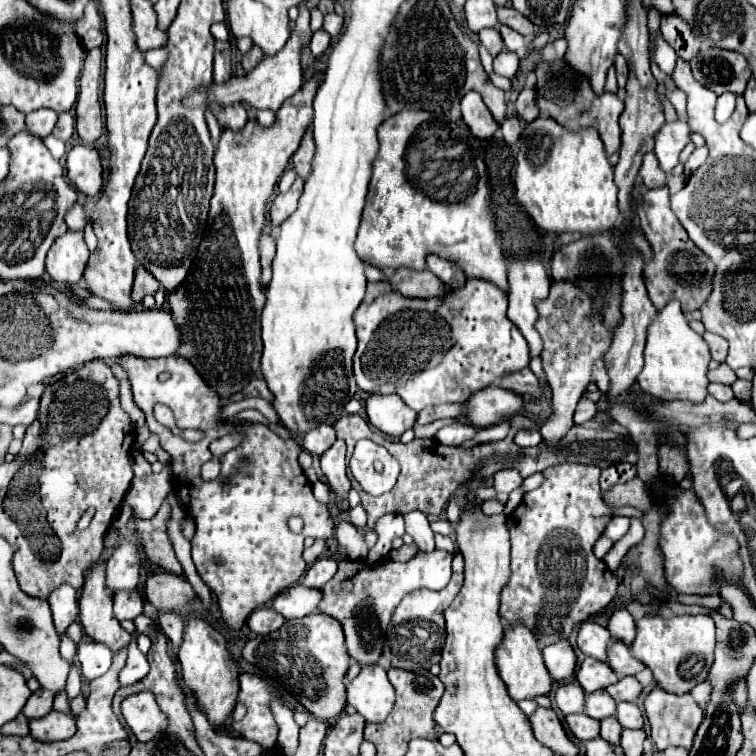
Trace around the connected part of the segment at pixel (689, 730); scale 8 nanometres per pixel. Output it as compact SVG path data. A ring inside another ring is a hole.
M655 686L647 698L645 698L645 712L647 712L647 720L651 724L651 738L655 742L655 746L659 750L665 750L669 746L683 746L689 748L693 744L693 736L703 720L703 710L699 708L699 704L693 700L691 694L669 694L663 688Z

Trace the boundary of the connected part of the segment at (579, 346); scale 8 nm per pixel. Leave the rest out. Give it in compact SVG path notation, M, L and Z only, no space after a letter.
M553 282L547 300L537 304L539 320L535 324L543 338L543 370L551 386L553 414L547 424L541 426L541 436L545 444L555 444L573 426L573 412L579 398L585 394L595 360L601 360L611 346L611 332L607 330L603 316L595 308L595 302L583 288L571 282Z

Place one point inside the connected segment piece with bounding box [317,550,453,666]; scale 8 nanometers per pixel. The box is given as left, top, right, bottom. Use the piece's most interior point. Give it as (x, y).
(362, 597)

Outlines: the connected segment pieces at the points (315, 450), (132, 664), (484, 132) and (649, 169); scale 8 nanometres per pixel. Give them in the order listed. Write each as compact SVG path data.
M321 424L321 426L309 430L309 432L303 436L303 450L309 452L309 454L321 456L327 448L331 448L331 444L333 444L335 440L337 440L337 438L335 438L333 426Z
M135 636L129 644L129 658L127 658L127 664L125 668L121 670L119 674L119 686L133 686L135 682L143 680L149 672L149 664L147 664L147 658L145 654L139 652L137 644L135 644Z
M471 90L463 96L461 114L463 114L463 122L477 138L491 138L493 132L499 128L499 124L489 114L489 108L485 106L479 92Z
M653 152L645 154L641 170L639 170L639 176L641 176L641 180L645 182L647 188L659 188L659 186L665 184L665 172L659 168L657 158L655 158Z

